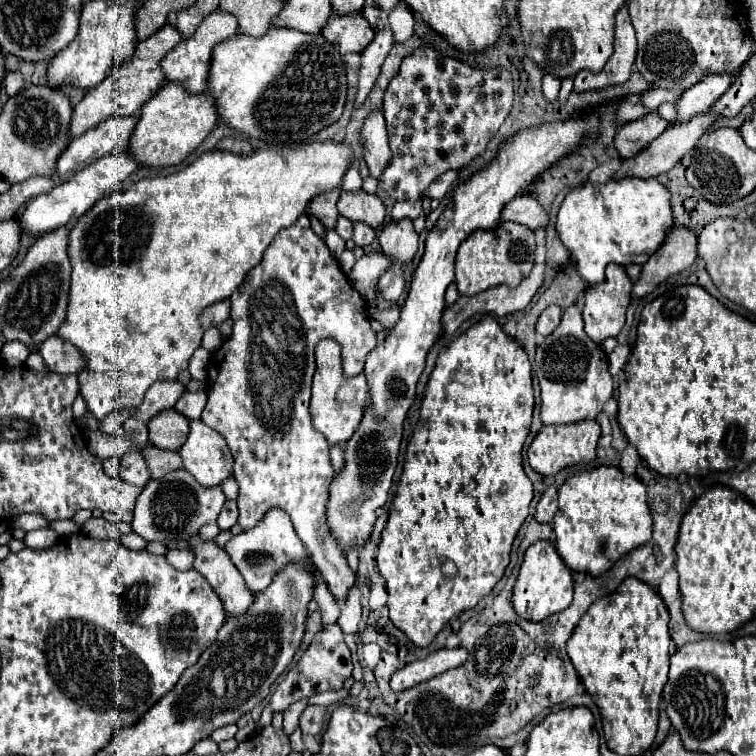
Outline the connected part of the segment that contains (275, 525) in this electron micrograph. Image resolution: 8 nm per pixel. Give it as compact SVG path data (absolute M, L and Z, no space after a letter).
M271 509L257 527L235 535L231 541L227 541L225 551L231 557L233 565L239 569L239 573L243 575L245 585L253 593L263 591L273 581L275 573L279 573L289 561L305 561L307 559L305 547L303 547L301 539L297 539L297 533L291 525L289 515L285 515L285 511L281 511L281 509Z

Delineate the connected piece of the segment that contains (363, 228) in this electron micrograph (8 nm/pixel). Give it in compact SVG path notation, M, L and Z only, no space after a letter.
M355 223L355 227L353 227L353 241L355 241L355 245L367 247L367 245L373 243L373 239L375 239L375 231L367 223Z

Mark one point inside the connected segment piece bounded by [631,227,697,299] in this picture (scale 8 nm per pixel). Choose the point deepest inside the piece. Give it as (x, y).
(678, 252)

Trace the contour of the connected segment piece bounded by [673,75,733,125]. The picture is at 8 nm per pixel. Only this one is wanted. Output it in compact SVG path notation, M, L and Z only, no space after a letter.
M709 75L709 79L703 79L701 83L697 83L697 87L691 87L689 91L685 91L683 97L677 101L679 119L673 125L681 125L691 117L709 111L709 107L731 85L733 85L733 75Z

